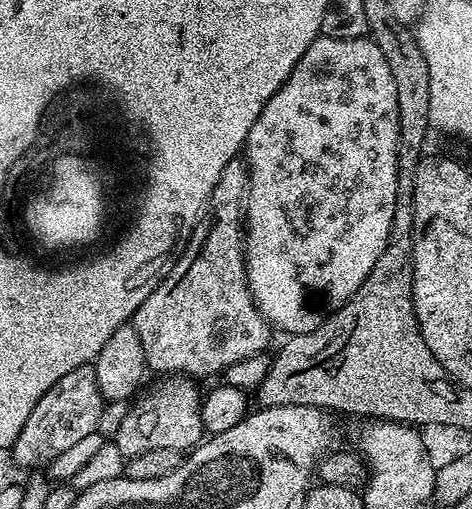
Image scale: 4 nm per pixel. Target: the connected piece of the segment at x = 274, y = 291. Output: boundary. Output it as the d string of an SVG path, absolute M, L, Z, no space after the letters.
M322 35L315 38L315 42L311 44L305 51L305 55L301 55L301 59L297 59L297 63L293 67L293 71L283 85L275 92L273 97L265 103L265 107L261 111L261 115L257 115L257 121L253 123L253 127L249 127L249 135L247 141L244 142L241 157L247 167L247 187L245 190L245 240L243 242L243 262L247 264L247 286L251 292L253 303L259 309L260 315L264 317L268 325L276 330L284 329L284 334L294 335L296 333L308 333L313 331L319 324L330 317L340 309L343 304L348 301L357 291L357 287L361 287L361 283L365 283L365 275L369 275L369 271L373 271L373 263L377 263L377 259L381 259L381 251L385 251L387 240L389 239L389 231L393 223L393 215L395 214L395 204L397 203L397 147L399 146L399 112L397 111L397 86L393 83L393 74L389 71L389 63L385 63L385 55L381 55L381 47L377 47L377 43L371 40L370 36L354 37L353 39L333 39L332 37L324 37Z

